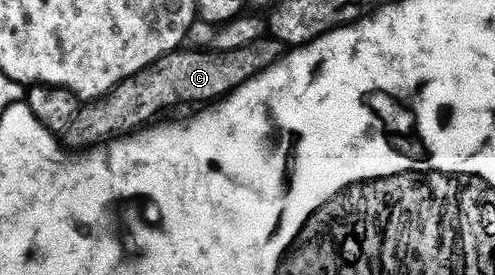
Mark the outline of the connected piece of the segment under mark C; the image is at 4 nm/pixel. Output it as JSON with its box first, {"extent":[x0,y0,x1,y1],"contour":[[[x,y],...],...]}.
{"extent":[63,37,287,148],"contour":[[[264,37],[255,40],[253,44],[230,51],[185,50],[172,51],[170,55],[155,61],[147,69],[135,73],[135,77],[123,81],[114,91],[107,92],[102,99],[86,102],[75,121],[71,121],[71,129],[63,133],[66,148],[99,147],[110,139],[119,139],[123,135],[140,132],[146,125],[161,117],[156,115],[163,114],[172,103],[212,105],[235,89],[247,85],[247,81],[263,73],[271,64],[279,62],[281,56],[286,54],[287,48],[277,39]]]}

